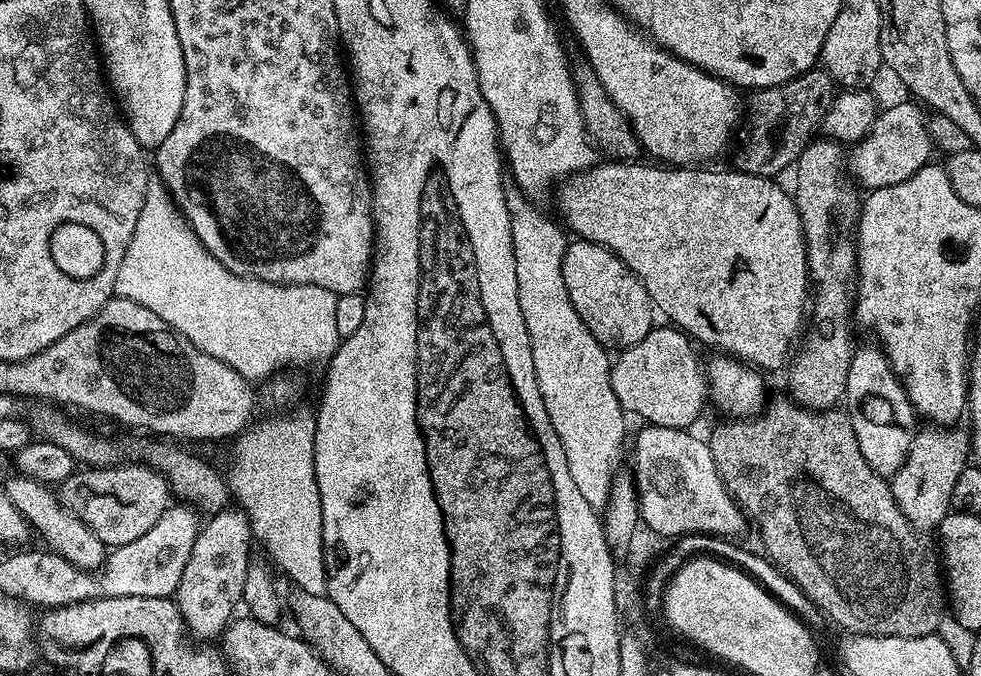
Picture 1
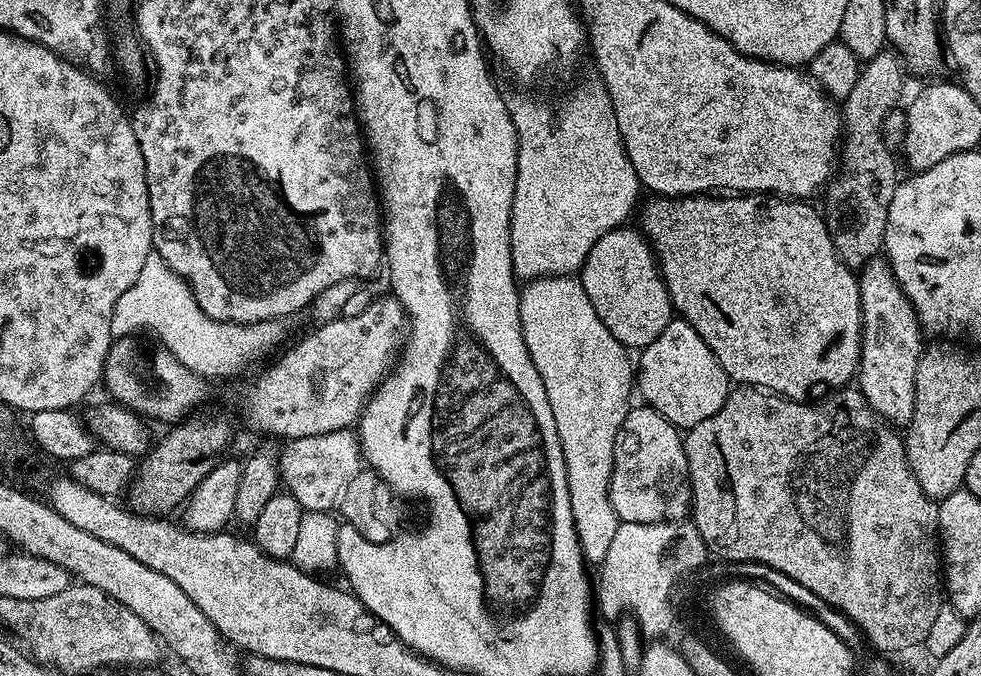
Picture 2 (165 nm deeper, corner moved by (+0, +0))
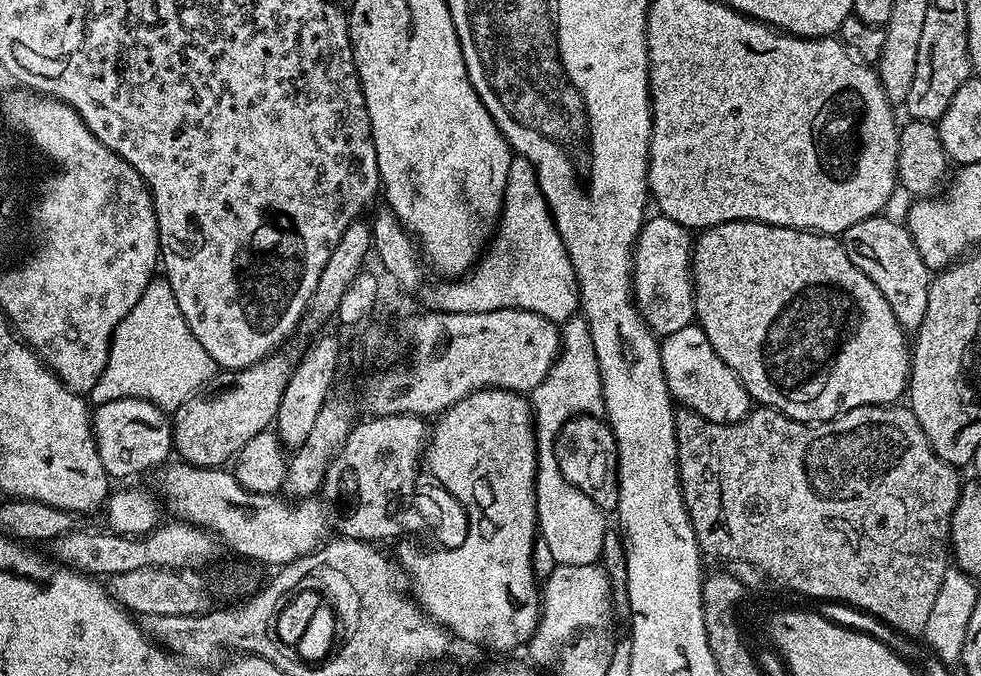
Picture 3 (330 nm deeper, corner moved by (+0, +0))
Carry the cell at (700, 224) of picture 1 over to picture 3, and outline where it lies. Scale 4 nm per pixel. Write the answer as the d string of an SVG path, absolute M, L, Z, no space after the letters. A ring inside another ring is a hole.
M737 222L737 223L735 223L735 224L719 224L719 225L718 225L718 226L714 226L714 227L713 227L713 228L705 228L705 229L703 229L703 231L701 231L701 232L700 232L700 233L699 233L699 235L697 235L697 236L696 236L696 237L695 237L695 240L694 240L694 291L695 291L695 294L696 294L696 315L695 315L695 317L694 317L694 320L695 320L695 323L697 323L697 324L699 324L699 325L700 325L700 327L701 327L701 328L703 328L703 329L704 329L704 333L705 333L705 334L706 334L706 338L710 338L710 346L714 346L714 350L715 350L715 351L716 351L716 353L717 353L717 354L718 354L718 358L722 358L722 362L726 362L726 366L730 366L730 370L734 370L734 374L735 374L735 375L736 375L736 377L737 377L737 378L738 378L738 379L739 379L739 380L740 380L740 381L741 381L741 382L743 382L743 384L744 384L744 388L745 388L745 389L746 389L746 390L747 390L747 391L748 391L748 393L750 393L750 395L751 395L751 397L752 397L752 399L753 399L753 401L756 401L756 402L759 402L759 403L760 403L760 404L761 404L761 405L763 405L763 407L765 407L765 408L777 408L777 409L778 409L778 411L779 411L779 412L781 412L781 413L782 413L782 414L786 414L786 415L787 415L787 416L792 416L792 417L794 417L794 419L796 419L796 420L797 420L797 421L798 421L798 422L802 422L802 423L803 423L803 424L820 424L820 423L822 423L822 421L824 421L824 420L831 420L831 419L832 419L832 417L834 417L834 416L840 416L840 415L841 415L841 414L842 414L842 413L843 413L843 412L846 412L846 411L848 411L848 409L850 409L850 408L857 408L857 407L858 407L858 406L866 406L866 405L867 405L867 404L896 404L896 403L897 403L897 401L899 401L899 399L898 399L898 398L899 398L899 396L901 396L901 397L903 397L903 396L904 396L904 395L905 395L905 392L906 392L906 377L907 377L907 376L908 376L908 375L909 375L909 372L910 372L910 356L909 356L909 353L908 353L908 352L907 352L907 351L906 351L906 344L905 344L905 348L904 348L904 339L906 339L906 333L905 333L905 331L904 331L904 329L903 329L903 328L901 328L901 327L899 327L899 326L898 326L898 325L897 325L897 323L896 323L896 319L895 319L895 318L894 318L894 314L893 314L893 313L892 313L892 312L889 312L889 311L888 311L888 303L887 303L887 302L886 302L886 298L882 298L882 297L881 297L881 296L880 296L880 292L879 292L879 290L878 290L878 289L877 289L877 288L873 288L873 287L872 287L872 284L871 284L871 283L870 283L870 281L868 281L868 280L865 280L865 278L864 278L864 276L863 276L863 275L862 275L862 274L861 274L861 273L860 273L860 272L857 272L857 271L856 271L856 267L854 267L854 265L853 265L853 264L849 264L849 263L848 263L848 255L847 255L847 254L846 254L846 250L845 250L845 249L844 249L844 248L843 248L843 247L842 247L842 244L841 244L841 241L840 241L840 240L839 240L839 239L836 239L836 238L825 238L825 237L824 237L824 236L823 236L823 235L821 235L821 233L819 233L819 232L797 232L797 231L795 231L795 230L793 230L793 229L791 229L791 228L787 228L787 227L786 227L786 226L770 226L770 225L769 225L769 224L754 224L754 223L751 223L751 222Z

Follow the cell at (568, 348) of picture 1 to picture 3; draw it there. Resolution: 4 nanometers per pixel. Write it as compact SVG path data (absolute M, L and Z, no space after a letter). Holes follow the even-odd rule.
M572 318L563 325L560 338L560 354L550 366L546 378L537 388L530 393L530 407L534 417L536 429L536 523L538 536L548 547L548 552L553 556L556 564L566 566L594 564L601 559L603 550L603 538L606 533L604 526L605 513L594 501L587 496L581 488L575 488L567 478L562 460L556 457L556 444L564 425L573 416L585 414L600 414L604 410L604 395L602 394L602 382L598 370L598 358L594 354L594 342L590 338L588 323L583 318Z

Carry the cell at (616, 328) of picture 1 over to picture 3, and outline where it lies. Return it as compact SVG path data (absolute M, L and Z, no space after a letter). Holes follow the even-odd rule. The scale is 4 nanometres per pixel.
M659 214L652 215L645 219L644 229L632 250L632 294L648 327L666 337L693 323L696 315L694 272L690 267L694 240L689 229L678 222Z

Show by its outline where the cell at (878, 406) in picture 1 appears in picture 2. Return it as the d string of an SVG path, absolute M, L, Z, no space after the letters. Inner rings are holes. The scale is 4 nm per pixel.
M877 258L868 261L858 274L858 295L864 311L864 342L862 355L858 360L858 391L870 402L874 411L879 412L885 420L893 425L911 425L912 415L916 409L916 375L920 357L926 351L925 333L920 327L920 319L900 284L892 273L892 265L887 259Z

